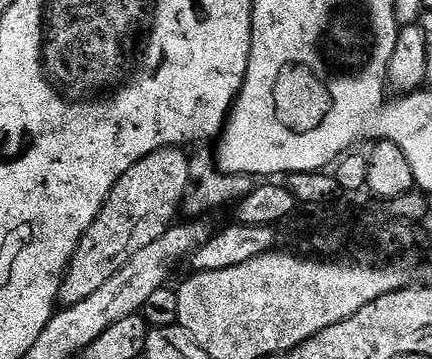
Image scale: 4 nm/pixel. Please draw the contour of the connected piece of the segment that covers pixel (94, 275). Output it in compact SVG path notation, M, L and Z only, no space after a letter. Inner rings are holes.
M181 147L160 149L139 159L131 171L121 176L107 203L103 203L95 223L91 223L77 245L61 284L59 301L62 306L83 303L83 299L95 295L119 267L124 267L137 252L155 243L159 235L173 226L178 220L187 188L189 158L190 154Z

